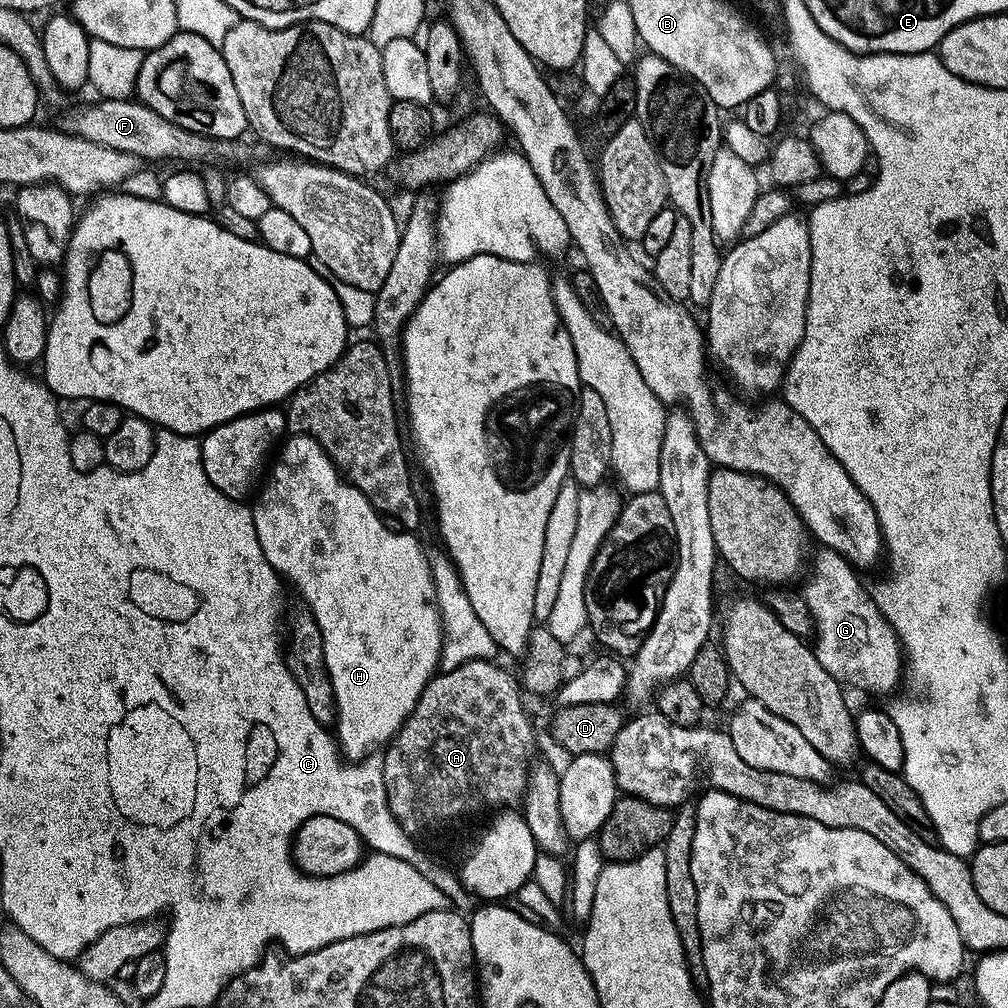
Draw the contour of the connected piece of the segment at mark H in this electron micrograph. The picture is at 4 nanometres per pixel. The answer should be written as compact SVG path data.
M292 434L287 437L279 445L278 453L280 452L280 457L276 460L276 465L271 468L267 473L266 479L263 481L262 487L259 489L260 497L257 498L256 504L253 503L251 505L252 517L254 518L254 530L258 534L258 542L262 546L262 554L266 554L266 562L270 562L270 566L274 571L277 572L285 581L288 580L293 584L294 587L300 591L300 596L303 603L306 605L309 612L311 612L312 616L318 622L318 630L322 630L322 646L324 647L324 653L326 654L326 670L328 671L328 681L332 684L332 697L336 700L336 719L334 721L334 736L338 741L338 748L341 753L349 761L352 762L360 762L364 759L364 757L375 753L377 750L383 749L385 746L391 744L392 739L400 733L400 728L406 722L406 718L410 718L410 714L414 710L414 706L418 706L418 698L422 694L422 690L426 690L426 686L430 681L432 681L433 676L437 675L438 669L441 667L441 652L443 650L443 642L444 642L444 627L441 624L440 611L436 607L436 598L435 598L435 584L432 581L430 566L427 564L427 554L425 552L425 545L423 543L419 544L418 541L415 540L414 537L411 536L411 531L408 530L397 530L381 513L377 512L376 507L370 503L370 501L366 498L366 494L362 494L362 490L358 490L356 487L350 483L350 481L344 479L343 476L340 475L340 469L336 467L335 464L332 463L330 457L326 454L326 450L322 450L322 446L319 444L317 440L312 436L305 436L303 434Z

